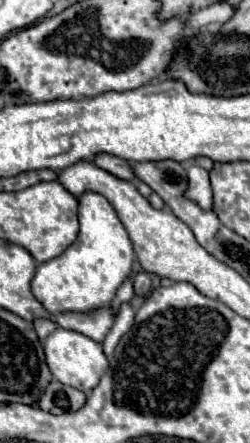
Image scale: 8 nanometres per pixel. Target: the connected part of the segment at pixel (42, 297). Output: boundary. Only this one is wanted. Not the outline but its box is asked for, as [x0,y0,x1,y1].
[32,192,134,312]

